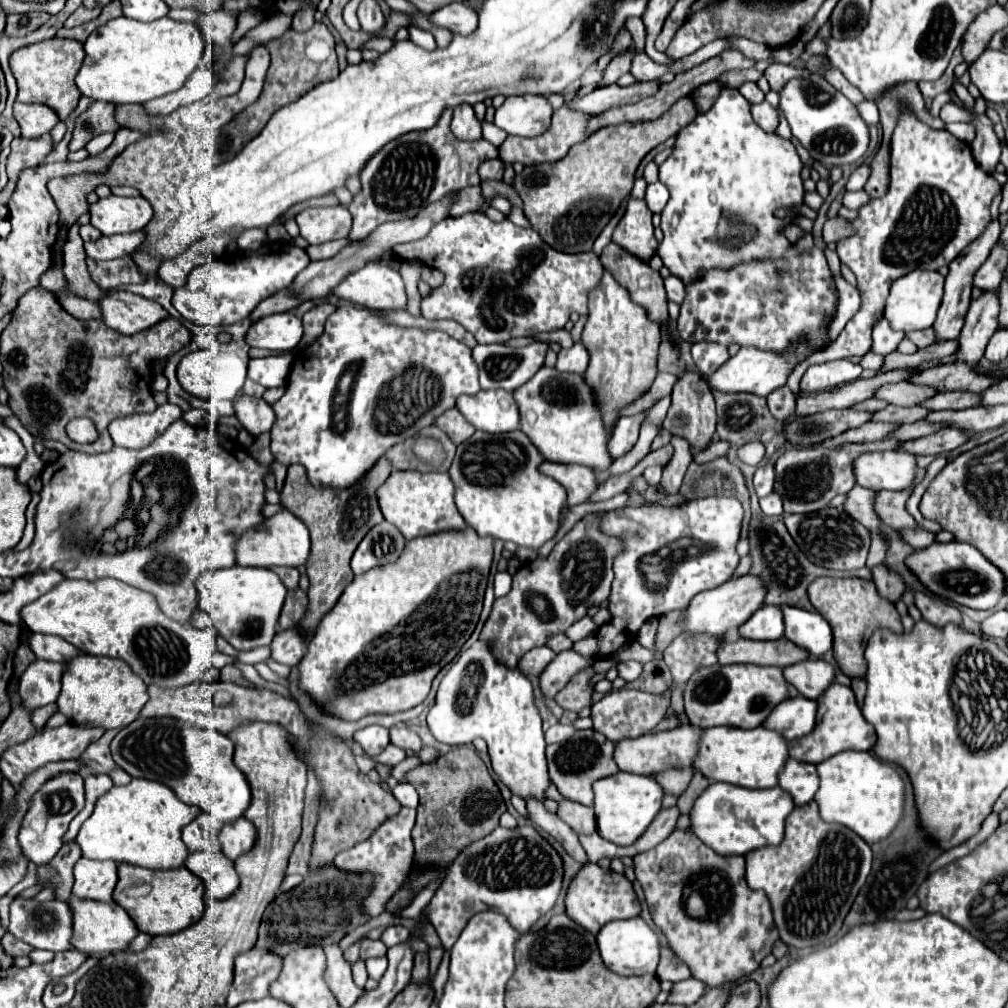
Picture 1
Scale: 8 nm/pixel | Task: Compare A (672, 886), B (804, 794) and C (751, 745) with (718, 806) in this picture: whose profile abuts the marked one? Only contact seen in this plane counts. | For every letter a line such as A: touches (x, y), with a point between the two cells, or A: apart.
A: touches (712, 847)
B: touches (787, 793)
C: touches (743, 786)

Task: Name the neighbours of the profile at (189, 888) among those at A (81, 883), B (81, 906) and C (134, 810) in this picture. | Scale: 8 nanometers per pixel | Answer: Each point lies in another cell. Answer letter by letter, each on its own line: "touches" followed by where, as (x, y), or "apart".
A: touches (117, 881)
B: touches (128, 914)
C: touches (150, 868)

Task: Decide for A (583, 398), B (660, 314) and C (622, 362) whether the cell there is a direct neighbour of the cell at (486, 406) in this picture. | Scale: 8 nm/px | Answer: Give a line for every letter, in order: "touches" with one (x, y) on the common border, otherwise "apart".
A: touches (518, 408)
B: apart
C: apart

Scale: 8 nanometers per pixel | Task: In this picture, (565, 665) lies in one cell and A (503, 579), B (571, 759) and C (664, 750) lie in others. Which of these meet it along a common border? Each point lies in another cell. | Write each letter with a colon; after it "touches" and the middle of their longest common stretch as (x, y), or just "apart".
A: apart
B: apart
C: apart

